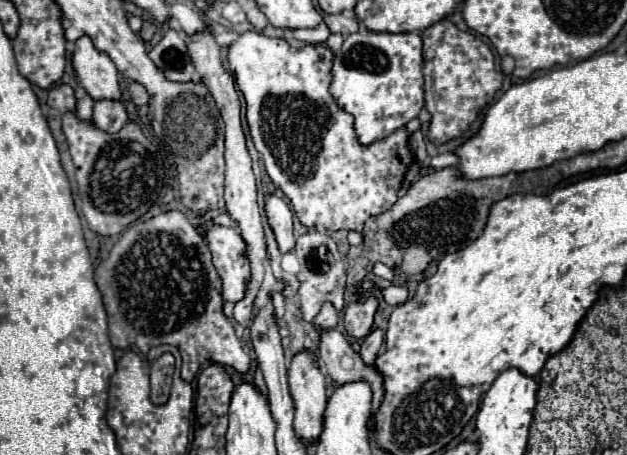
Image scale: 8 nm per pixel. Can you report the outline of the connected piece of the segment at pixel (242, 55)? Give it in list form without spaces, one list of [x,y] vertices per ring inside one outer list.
[[[246,30],[228,46],[228,64],[234,72],[236,86],[246,100],[246,122],[256,150],[262,154],[264,168],[272,182],[290,198],[298,220],[304,226],[318,230],[362,230],[370,216],[386,212],[396,200],[408,166],[414,162],[414,150],[410,148],[410,134],[406,128],[398,128],[382,142],[370,146],[358,146],[354,138],[354,118],[334,106],[330,98],[330,62],[334,54],[324,44],[308,44],[302,50],[292,50],[288,42],[280,38],[268,38],[260,32]]]

